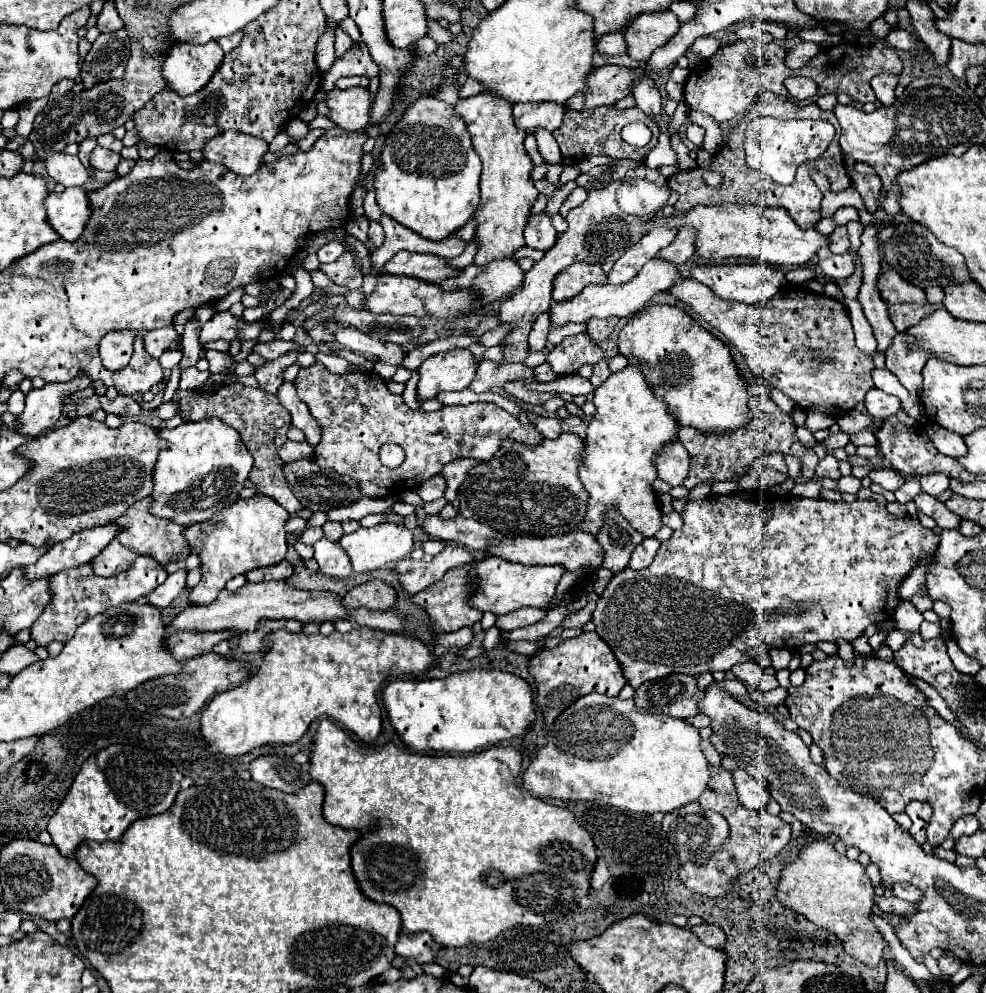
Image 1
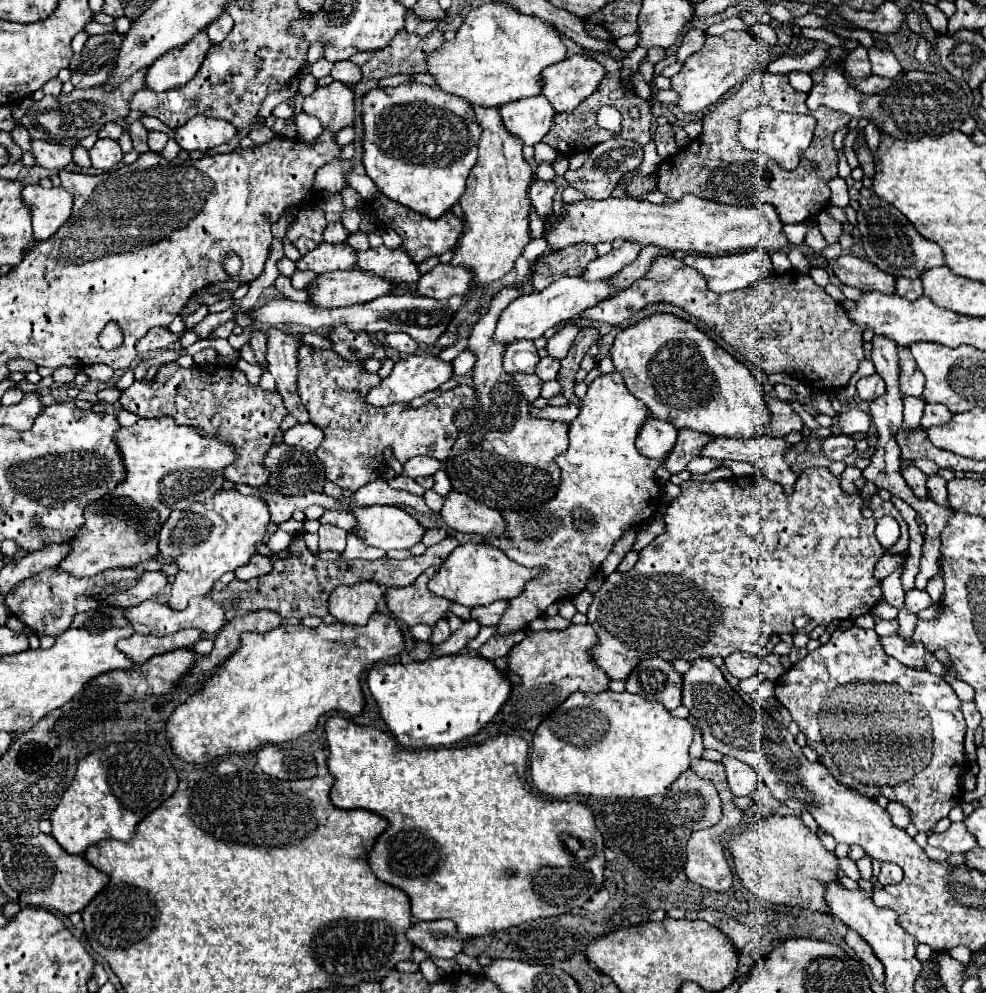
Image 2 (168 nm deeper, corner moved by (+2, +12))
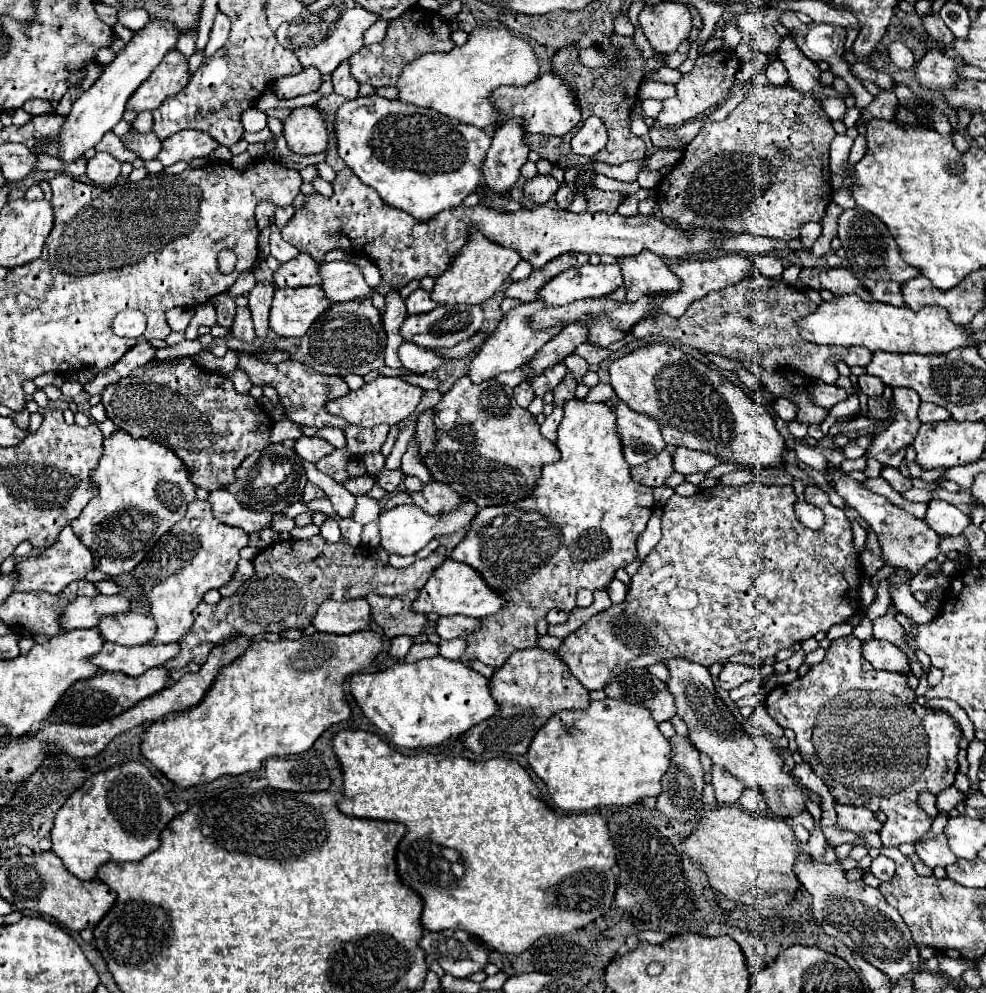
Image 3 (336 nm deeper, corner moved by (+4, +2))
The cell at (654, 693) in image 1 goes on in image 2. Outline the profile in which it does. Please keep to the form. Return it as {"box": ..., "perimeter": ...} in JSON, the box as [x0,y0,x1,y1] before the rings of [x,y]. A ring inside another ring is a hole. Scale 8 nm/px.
{"box":[626,658,682,710],"perimeter":[[[646,658],[642,662],[636,664],[636,668],[628,674],[626,678],[626,690],[632,692],[632,694],[638,694],[646,700],[656,700],[660,704],[666,706],[666,710],[672,710],[672,708],[678,708],[680,706],[680,698],[682,698],[682,674],[678,674],[670,662],[662,660],[662,658]]]}

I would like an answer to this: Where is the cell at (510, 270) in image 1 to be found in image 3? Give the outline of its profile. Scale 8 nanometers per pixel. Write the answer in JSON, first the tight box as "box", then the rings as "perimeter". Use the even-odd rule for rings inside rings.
{"box":[406,288,436,314],"perimeter":[[[418,288],[414,290],[408,298],[406,298],[406,308],[408,308],[408,314],[422,314],[422,312],[430,312],[434,310],[436,302],[430,300],[430,292]]]}

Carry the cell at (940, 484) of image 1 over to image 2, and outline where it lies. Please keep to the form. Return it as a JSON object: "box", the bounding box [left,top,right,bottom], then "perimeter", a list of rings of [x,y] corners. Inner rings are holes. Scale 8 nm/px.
{"box":[928,476,950,506],"perimeter":[[[930,476],[928,478],[928,498],[934,500],[936,504],[940,504],[940,506],[950,506],[944,478],[940,478],[940,476]]]}

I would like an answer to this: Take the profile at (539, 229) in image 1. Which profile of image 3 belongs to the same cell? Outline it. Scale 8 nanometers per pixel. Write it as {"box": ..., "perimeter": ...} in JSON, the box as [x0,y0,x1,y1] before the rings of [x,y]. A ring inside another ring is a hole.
{"box":[524,174,560,206],"perimeter":[[[536,174],[532,180],[528,180],[524,184],[524,196],[540,206],[540,204],[546,204],[556,194],[558,188],[560,188],[560,184],[552,176]]]}

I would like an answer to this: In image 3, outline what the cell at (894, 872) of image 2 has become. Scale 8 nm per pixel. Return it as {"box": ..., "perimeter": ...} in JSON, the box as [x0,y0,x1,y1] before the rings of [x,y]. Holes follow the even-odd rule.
{"box":[870,854,896,882],"perimeter":[[[880,854],[876,860],[872,860],[872,866],[870,866],[870,872],[872,872],[880,882],[892,880],[892,876],[896,874],[894,870],[896,870],[896,868],[894,868],[894,862],[892,862],[890,858],[882,856],[882,854]]]}

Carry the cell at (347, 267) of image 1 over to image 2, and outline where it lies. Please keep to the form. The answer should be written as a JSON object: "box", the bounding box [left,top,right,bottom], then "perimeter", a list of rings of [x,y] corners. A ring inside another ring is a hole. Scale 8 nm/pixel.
{"box":[296,242,354,274],"perimeter":[[[322,242],[306,256],[296,262],[298,270],[312,270],[316,274],[334,272],[334,270],[350,270],[354,268],[354,248],[348,244],[328,244]]]}

